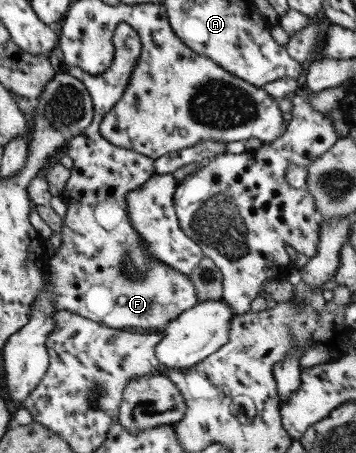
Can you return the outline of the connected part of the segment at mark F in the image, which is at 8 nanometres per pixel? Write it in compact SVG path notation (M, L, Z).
M116 23L114 24L112 31L112 38L110 39L112 47L114 48L114 53L112 56L112 61L110 66L107 67L106 71L103 71L101 74L91 75L87 72L83 72L80 68L77 67L68 67L68 73L71 76L74 76L77 80L80 80L85 87L85 90L88 92L92 102L92 121L87 125L87 128L84 128L81 133L77 136L71 137L71 140L68 140L67 144L64 147L63 154L66 154L72 160L72 166L69 169L69 177L63 186L63 191L61 191L60 198L63 200L63 204L66 206L65 217L62 218L61 225L61 246L59 249L55 250L53 257L48 260L48 272L47 277L45 277L45 286L48 290L48 293L52 294L53 299L53 310L57 311L68 311L82 318L87 318L87 320L94 321L95 323L101 323L102 325L110 326L111 328L124 329L124 330L134 330L135 328L143 328L150 330L151 332L159 332L162 328L167 325L175 317L179 316L181 312L195 306L197 299L195 296L194 286L191 284L190 279L187 274L181 274L172 268L169 268L166 264L160 262L160 260L153 260L147 251L145 251L145 243L141 241L141 237L135 233L135 228L132 228L130 225L129 219L127 219L127 194L129 191L135 190L135 188L140 188L150 177L153 175L153 166L154 159L150 159L148 156L143 156L138 152L133 152L131 149L119 148L118 145L111 144L107 142L98 131L98 126L100 119L106 112L110 111L110 108L121 98L121 95L126 89L130 72L136 63L136 60L140 55L140 38L138 34L125 23Z

